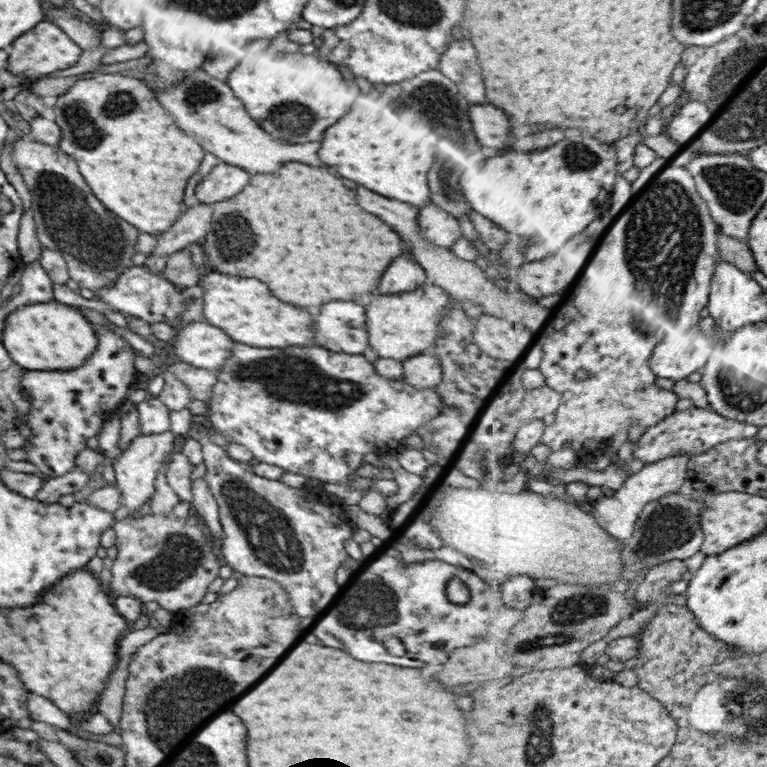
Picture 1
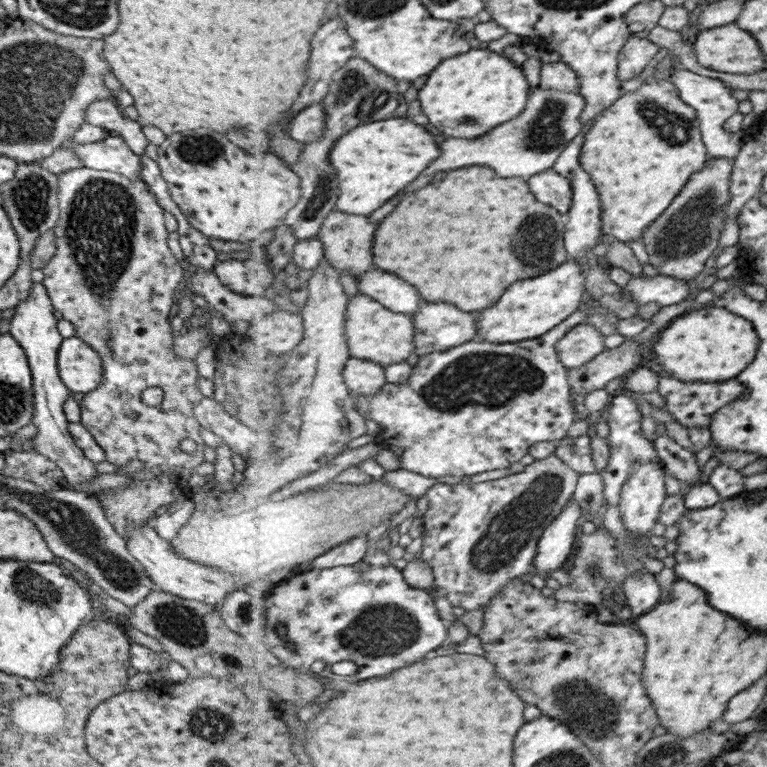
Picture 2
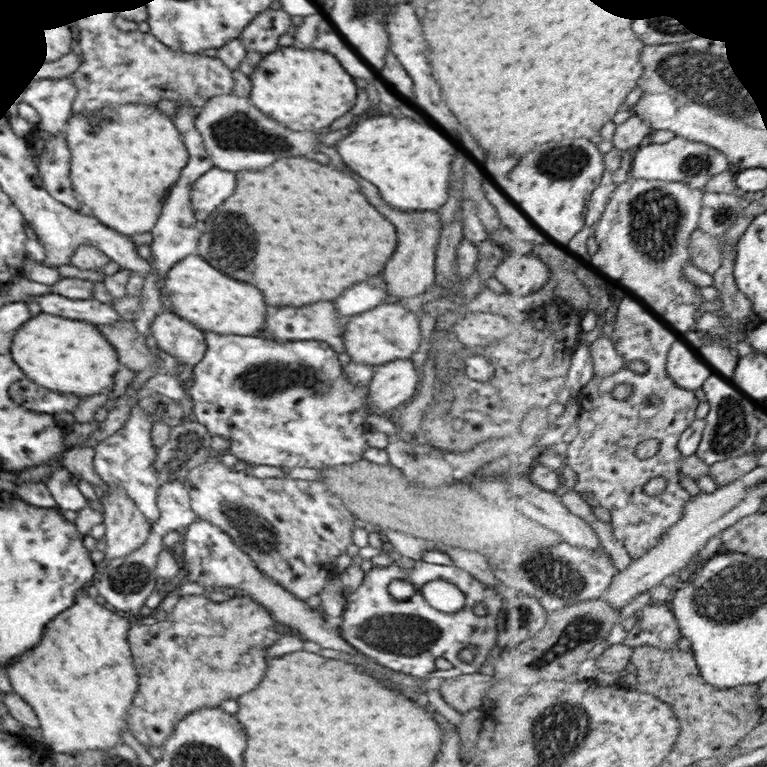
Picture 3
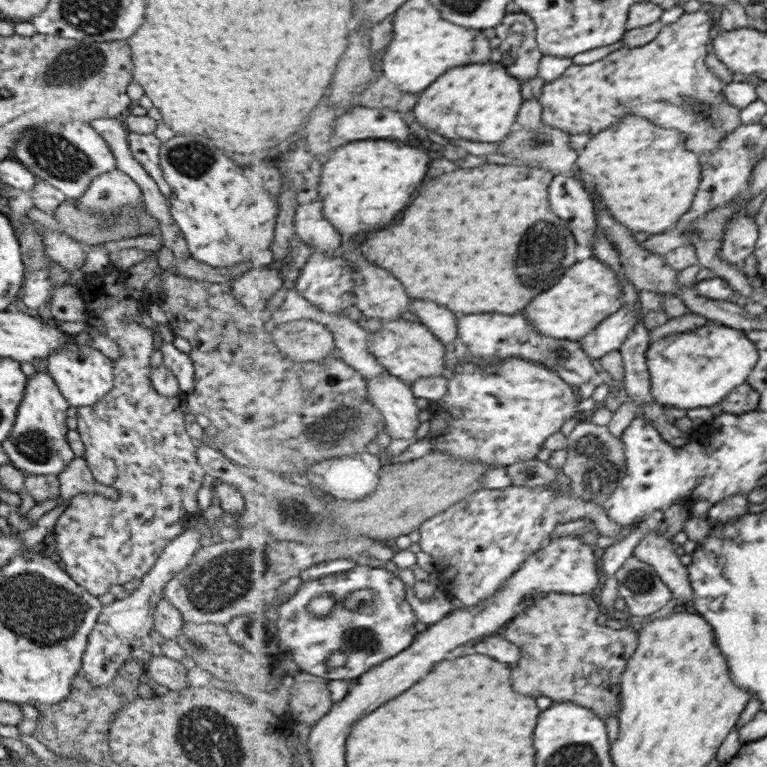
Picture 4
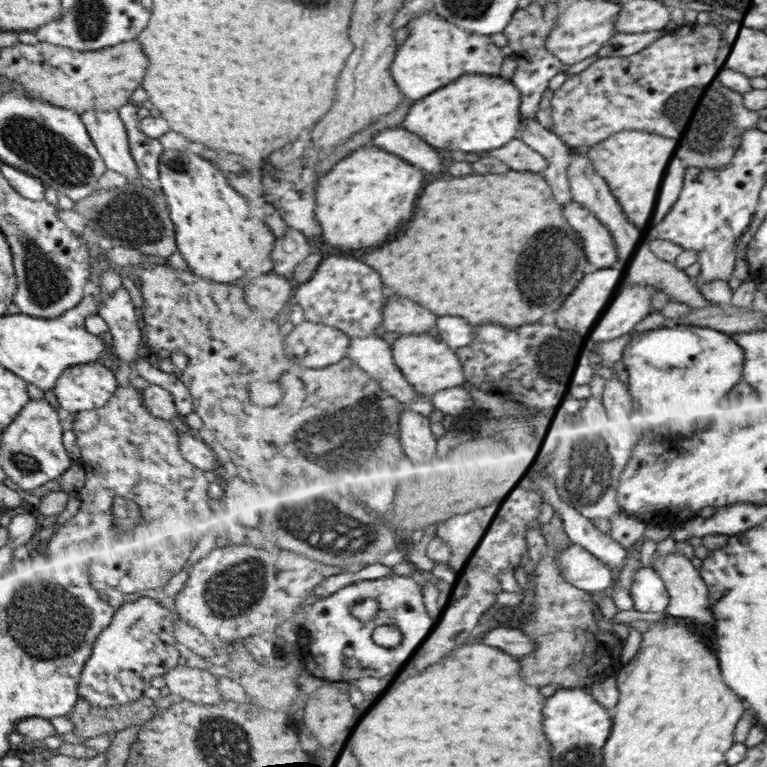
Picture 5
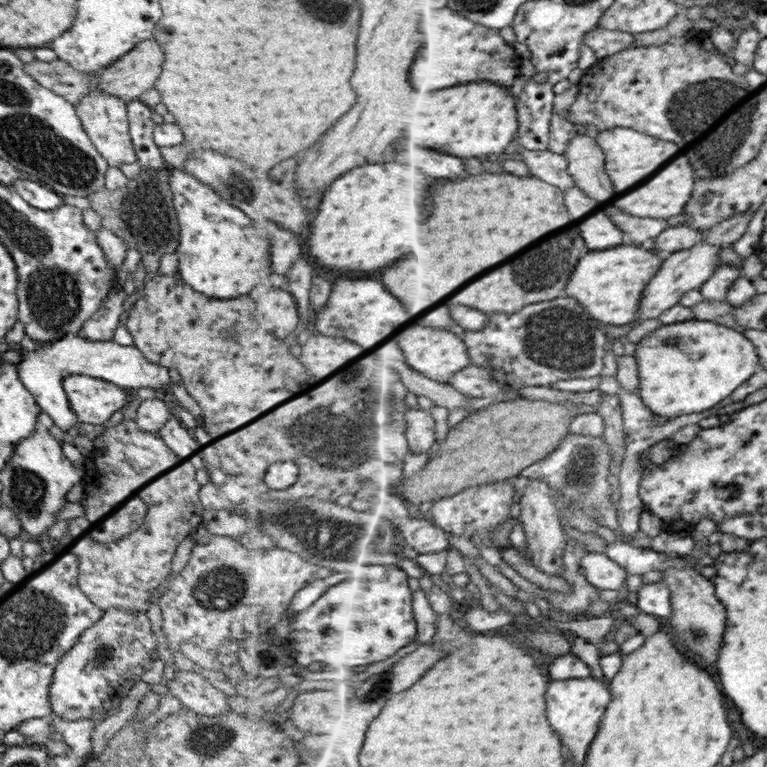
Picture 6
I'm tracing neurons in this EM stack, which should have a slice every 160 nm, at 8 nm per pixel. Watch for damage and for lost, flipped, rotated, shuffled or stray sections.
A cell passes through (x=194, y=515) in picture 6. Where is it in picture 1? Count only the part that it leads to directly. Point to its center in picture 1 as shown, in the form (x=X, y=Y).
(x=658, y=248)

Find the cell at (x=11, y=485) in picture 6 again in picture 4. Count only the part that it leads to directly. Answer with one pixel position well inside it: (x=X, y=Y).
(x=37, y=445)

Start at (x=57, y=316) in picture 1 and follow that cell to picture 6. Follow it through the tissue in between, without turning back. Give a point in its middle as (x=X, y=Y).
(x=683, y=369)

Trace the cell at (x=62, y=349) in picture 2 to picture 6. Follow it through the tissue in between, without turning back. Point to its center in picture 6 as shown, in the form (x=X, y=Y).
(x=93, y=401)

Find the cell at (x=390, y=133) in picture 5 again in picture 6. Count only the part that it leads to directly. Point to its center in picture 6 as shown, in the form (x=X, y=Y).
(x=438, y=165)

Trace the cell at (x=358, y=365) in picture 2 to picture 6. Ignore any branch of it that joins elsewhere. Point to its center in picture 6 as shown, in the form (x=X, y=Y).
(x=422, y=435)

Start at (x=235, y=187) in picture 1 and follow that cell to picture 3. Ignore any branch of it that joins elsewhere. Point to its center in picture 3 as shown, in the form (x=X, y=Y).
(x=208, y=191)

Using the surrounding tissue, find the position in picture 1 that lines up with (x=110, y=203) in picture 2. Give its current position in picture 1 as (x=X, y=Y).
(x=651, y=198)

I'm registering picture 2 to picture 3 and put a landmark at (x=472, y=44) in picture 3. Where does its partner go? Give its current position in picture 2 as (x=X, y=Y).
(x=286, y=35)

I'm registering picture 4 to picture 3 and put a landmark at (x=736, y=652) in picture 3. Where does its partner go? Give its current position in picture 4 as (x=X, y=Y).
(x=35, y=658)

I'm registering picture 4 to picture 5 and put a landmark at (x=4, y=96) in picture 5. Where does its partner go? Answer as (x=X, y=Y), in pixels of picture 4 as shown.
(x=8, y=94)

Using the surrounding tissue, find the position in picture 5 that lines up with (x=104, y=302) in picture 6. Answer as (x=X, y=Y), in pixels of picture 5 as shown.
(x=99, y=294)

